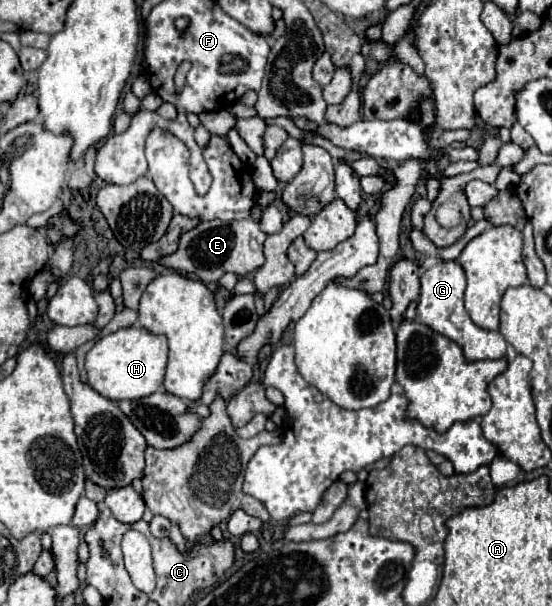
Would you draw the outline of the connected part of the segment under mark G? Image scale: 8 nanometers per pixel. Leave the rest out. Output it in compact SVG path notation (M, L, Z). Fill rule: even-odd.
M443 261L433 265L421 275L421 295L417 303L417 319L425 325L429 325L433 331L449 337L451 341L457 341L461 345L465 357L469 361L479 359L501 359L505 357L507 341L501 337L499 331L487 331L477 327L465 307L463 307L463 291L465 291L465 271L455 261Z

